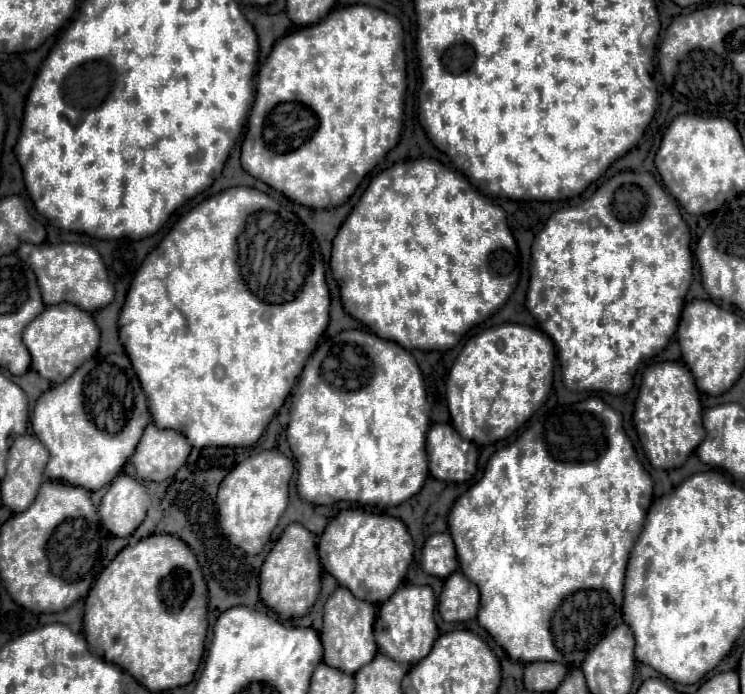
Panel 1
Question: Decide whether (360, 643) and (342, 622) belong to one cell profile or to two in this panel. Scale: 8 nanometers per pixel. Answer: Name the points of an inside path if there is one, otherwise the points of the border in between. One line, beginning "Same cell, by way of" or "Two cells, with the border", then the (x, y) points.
Same cell, by way of (347, 632)

